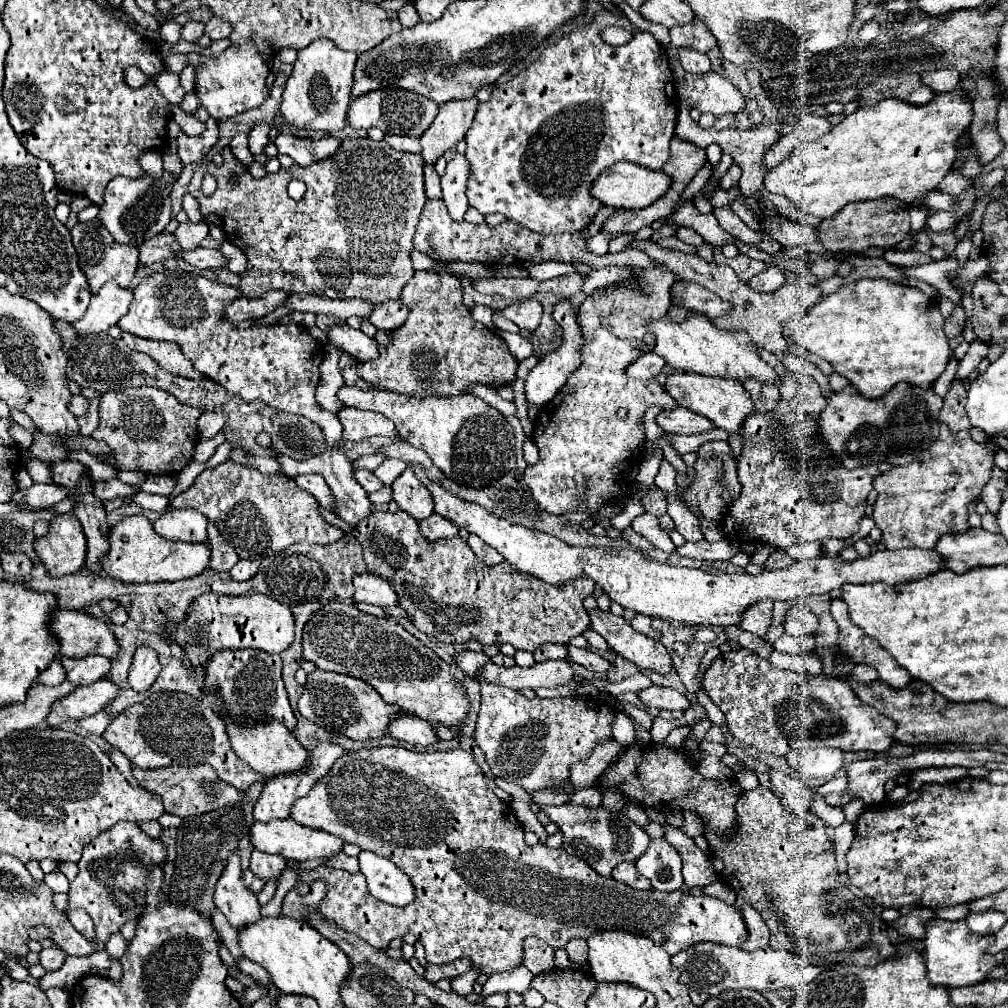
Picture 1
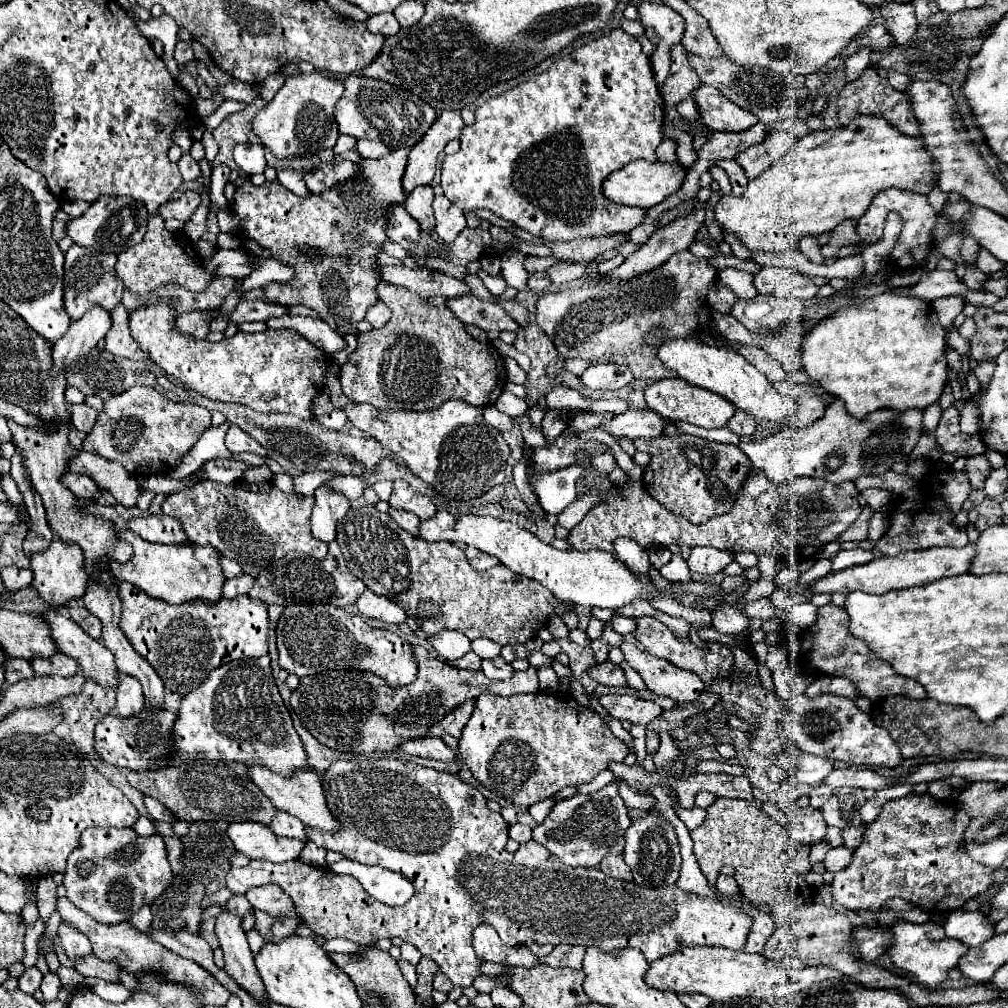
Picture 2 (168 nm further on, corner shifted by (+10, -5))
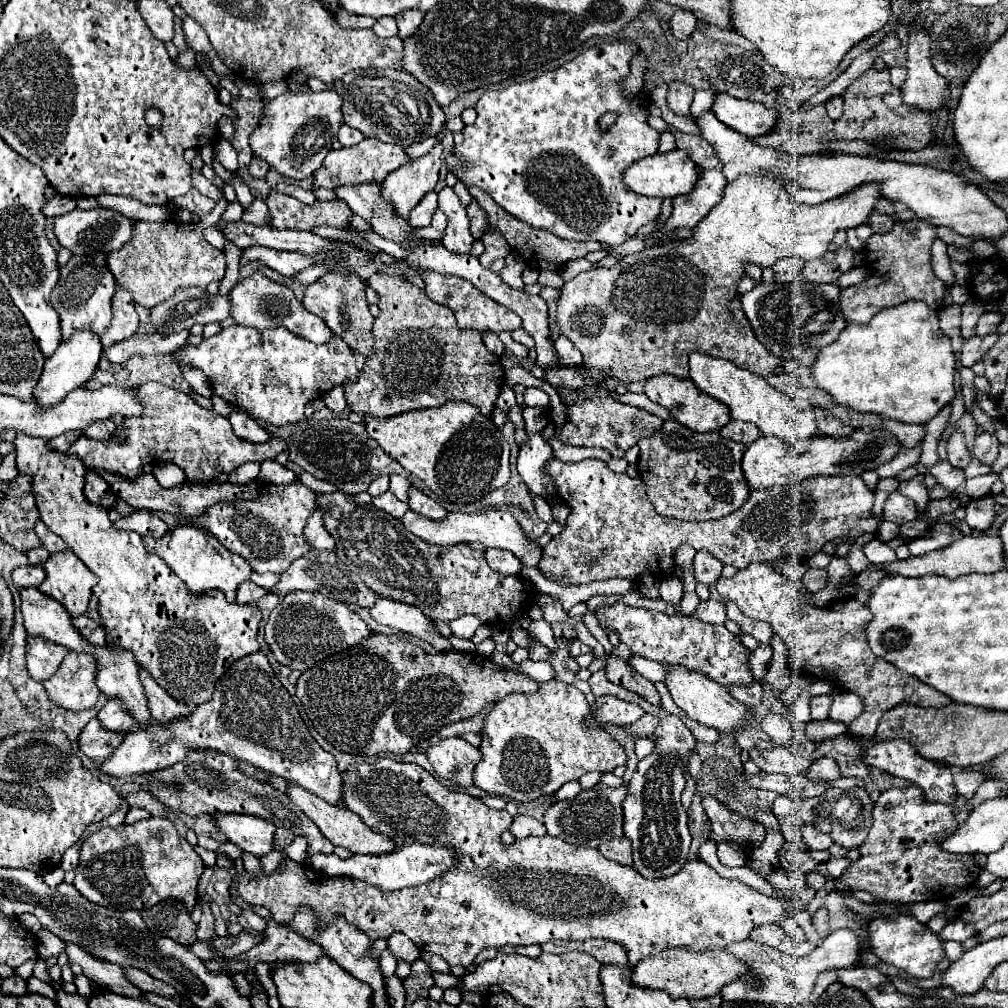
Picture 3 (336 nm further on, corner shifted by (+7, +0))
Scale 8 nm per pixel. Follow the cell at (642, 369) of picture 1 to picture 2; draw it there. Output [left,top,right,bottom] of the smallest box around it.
[580,363,634,389]

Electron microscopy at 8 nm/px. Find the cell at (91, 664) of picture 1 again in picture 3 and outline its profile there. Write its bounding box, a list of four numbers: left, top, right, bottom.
[25,636,69,682]

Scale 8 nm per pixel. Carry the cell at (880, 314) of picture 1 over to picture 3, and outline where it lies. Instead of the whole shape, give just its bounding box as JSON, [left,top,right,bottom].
[811,300,955,424]

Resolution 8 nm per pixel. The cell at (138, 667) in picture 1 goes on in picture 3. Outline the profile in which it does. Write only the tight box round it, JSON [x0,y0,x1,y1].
[97,700,137,732]

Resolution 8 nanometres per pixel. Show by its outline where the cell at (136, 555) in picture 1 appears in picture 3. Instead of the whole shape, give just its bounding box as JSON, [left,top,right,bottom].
[143,524,253,602]

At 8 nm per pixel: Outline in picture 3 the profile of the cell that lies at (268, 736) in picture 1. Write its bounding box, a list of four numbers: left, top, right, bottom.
[287,784,397,856]

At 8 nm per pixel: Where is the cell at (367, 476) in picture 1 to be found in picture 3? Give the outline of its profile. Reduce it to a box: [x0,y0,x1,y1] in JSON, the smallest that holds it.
[389,474,411,502]

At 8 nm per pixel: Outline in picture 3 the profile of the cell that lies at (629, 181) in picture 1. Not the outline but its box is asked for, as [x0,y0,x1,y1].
[623,150,697,198]

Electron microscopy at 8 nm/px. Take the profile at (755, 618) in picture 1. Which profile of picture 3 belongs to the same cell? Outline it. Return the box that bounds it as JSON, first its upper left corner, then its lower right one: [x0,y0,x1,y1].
[693,600,725,624]

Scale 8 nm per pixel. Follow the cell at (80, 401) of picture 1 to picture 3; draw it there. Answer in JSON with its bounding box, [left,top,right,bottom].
[83,420,115,440]

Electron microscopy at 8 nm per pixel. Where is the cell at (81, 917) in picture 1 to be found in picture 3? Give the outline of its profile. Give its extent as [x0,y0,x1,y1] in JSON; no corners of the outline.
[65,944,143,998]

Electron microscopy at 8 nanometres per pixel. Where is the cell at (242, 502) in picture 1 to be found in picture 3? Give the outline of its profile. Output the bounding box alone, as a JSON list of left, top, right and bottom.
[179,480,315,574]

